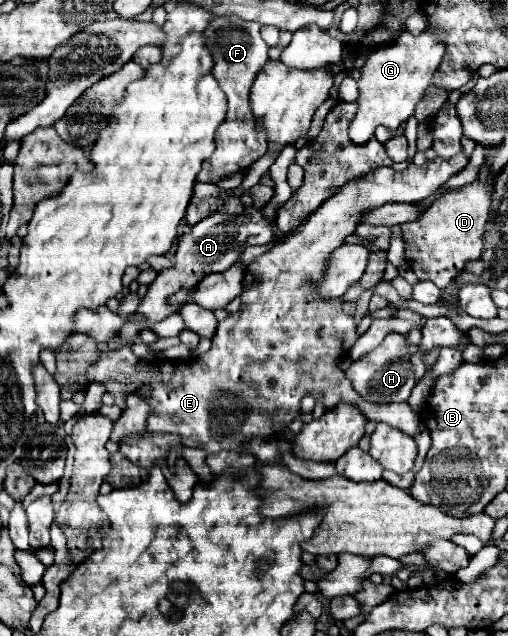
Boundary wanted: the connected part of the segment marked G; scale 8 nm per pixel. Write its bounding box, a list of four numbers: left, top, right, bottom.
[349,30,445,144]

